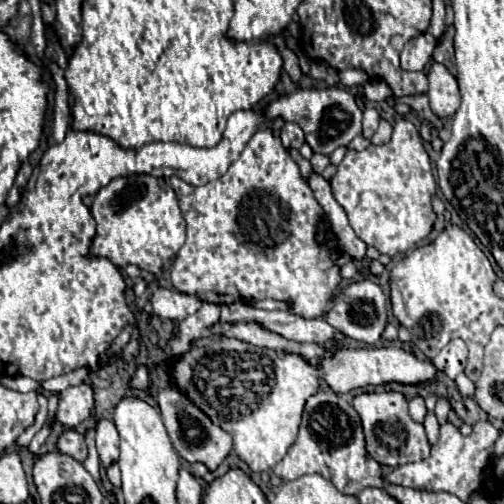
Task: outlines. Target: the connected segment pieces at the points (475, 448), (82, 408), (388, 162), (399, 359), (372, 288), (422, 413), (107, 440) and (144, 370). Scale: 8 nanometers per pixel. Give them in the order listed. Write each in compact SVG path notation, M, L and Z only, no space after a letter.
M478 421L474 425L474 433L470 437L464 437L452 423L446 423L440 427L440 439L432 447L432 455L418 463L408 463L396 467L390 475L386 475L386 481L398 483L412 489L430 489L430 491L448 491L458 495L462 501L470 501L470 493L474 491L486 491L488 495L496 495L500 491L500 485L492 479L482 477L482 469L488 465L492 457L492 445L498 439L500 431L490 421Z
M88 383L68 387L58 397L60 397L60 407L56 419L64 427L72 429L90 417L90 411L94 407L94 397L92 397L92 387Z
M408 119L394 123L394 133L386 145L368 145L364 151L348 151L336 175L330 181L336 201L348 213L356 235L376 247L380 253L394 257L418 245L428 233L437 215L432 209L436 180L430 157L422 147L422 137Z
M342 343L330 345L334 351L334 359L322 359L318 365L322 371L322 379L334 393L350 393L354 389L370 387L370 385L384 385L384 383L402 383L402 385L420 385L426 381L436 379L436 367L428 359L418 359L414 353L402 347L362 347L362 349L348 349Z
M362 279L362 281L354 281L348 287L340 289L334 295L334 307L326 313L326 321L342 331L344 335L362 341L366 345L376 345L382 337L382 331L386 327L386 319L388 319L388 303L386 297L380 289L380 285L376 285L370 279Z
M414 397L410 401L410 417L416 421L416 423L424 423L424 417L426 417L426 407L424 407L424 399L422 397Z
M100 419L96 425L96 447L100 455L100 463L108 469L114 461L118 461L118 431L112 421Z
M138 365L136 371L134 371L134 375L132 375L132 379L130 379L130 387L148 391L148 387L150 387L150 367Z

